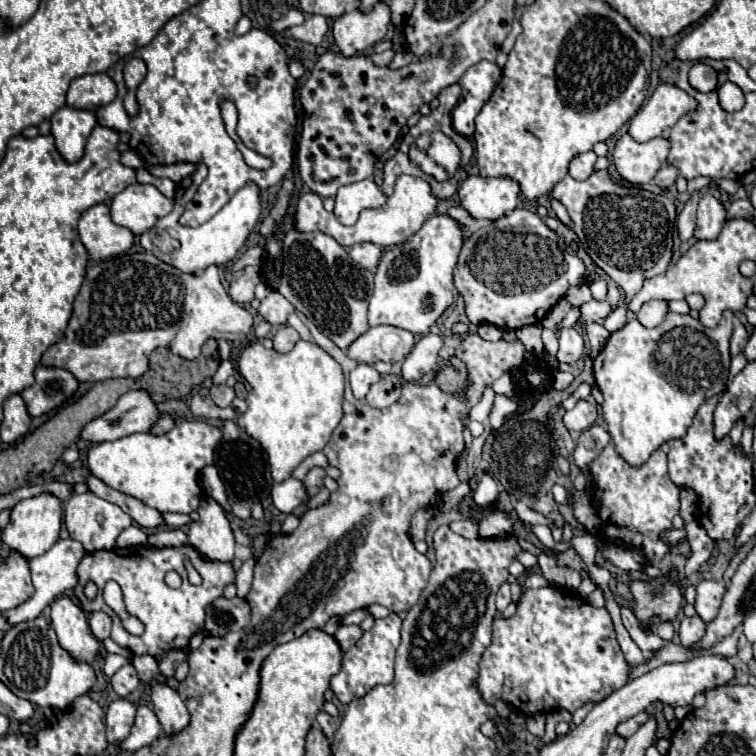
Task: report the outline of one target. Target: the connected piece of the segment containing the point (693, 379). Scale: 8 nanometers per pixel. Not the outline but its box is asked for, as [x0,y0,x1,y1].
[594,310,734,466]

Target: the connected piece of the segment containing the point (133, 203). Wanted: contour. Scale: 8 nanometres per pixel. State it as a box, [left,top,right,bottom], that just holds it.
[110,184,172,236]

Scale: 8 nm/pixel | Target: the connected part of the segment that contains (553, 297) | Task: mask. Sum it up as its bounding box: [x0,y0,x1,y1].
[454,208,584,330]

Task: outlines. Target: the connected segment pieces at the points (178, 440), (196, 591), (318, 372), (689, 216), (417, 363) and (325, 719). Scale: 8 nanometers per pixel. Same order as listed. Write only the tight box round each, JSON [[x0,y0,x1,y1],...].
[[88,416,222,514],[74,544,236,660],[238,340,342,482],[676,192,700,242],[400,334,442,382],[318,710,336,738]]

